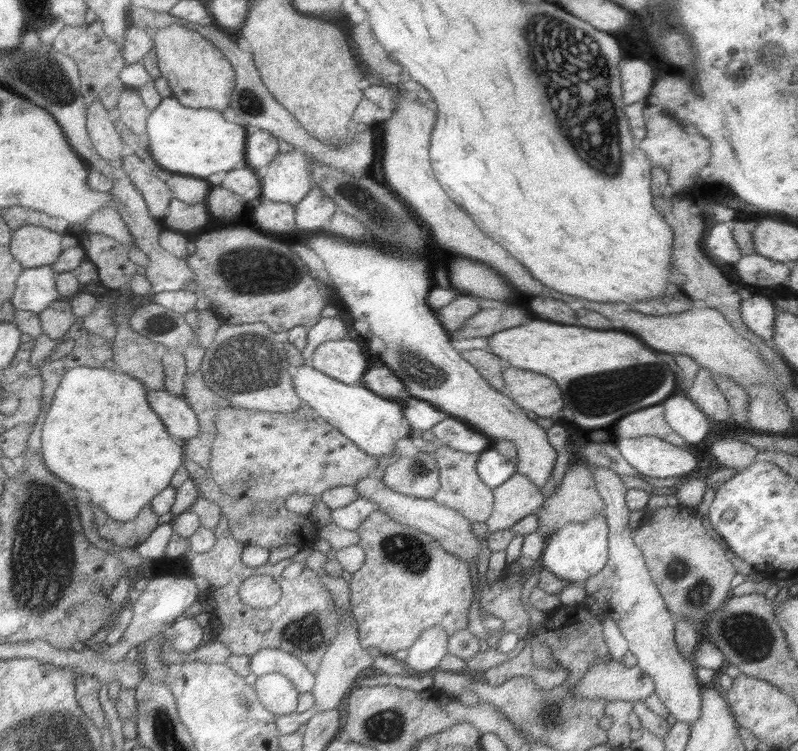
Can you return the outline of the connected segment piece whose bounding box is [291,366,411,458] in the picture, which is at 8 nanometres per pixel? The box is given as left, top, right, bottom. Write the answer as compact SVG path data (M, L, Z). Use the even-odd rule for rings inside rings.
M311 366L295 368L293 370L293 388L297 396L303 400L303 406L311 406L315 410L315 418L321 418L331 428L335 428L343 438L347 438L357 450L363 450L369 456L377 458L391 458L393 448L399 440L409 438L411 428L407 418L403 416L403 410L397 402L379 398L369 388L363 386L349 386L343 382L335 382Z

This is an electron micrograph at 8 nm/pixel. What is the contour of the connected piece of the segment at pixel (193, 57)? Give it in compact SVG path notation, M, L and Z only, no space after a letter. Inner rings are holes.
M177 24L155 28L151 32L155 34L153 48L157 52L157 66L161 70L161 78L167 80L173 98L177 98L185 108L207 108L223 114L223 110L231 104L231 94L235 92L237 80L235 70L223 52L207 42L201 34Z

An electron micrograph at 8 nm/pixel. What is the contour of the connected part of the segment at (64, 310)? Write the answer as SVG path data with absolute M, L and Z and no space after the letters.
M57 300L57 302L51 302L39 314L39 324L45 338L49 338L51 342L59 342L69 332L69 328L77 324L77 318L73 316L71 304L67 300Z

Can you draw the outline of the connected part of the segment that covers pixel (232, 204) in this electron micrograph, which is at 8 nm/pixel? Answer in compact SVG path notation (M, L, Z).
M213 182L211 190L209 190L209 196L205 200L205 206L209 210L213 228L215 226L231 226L231 224L239 222L243 218L241 216L243 202L245 200L241 200L237 194L233 194L227 188L221 188Z

